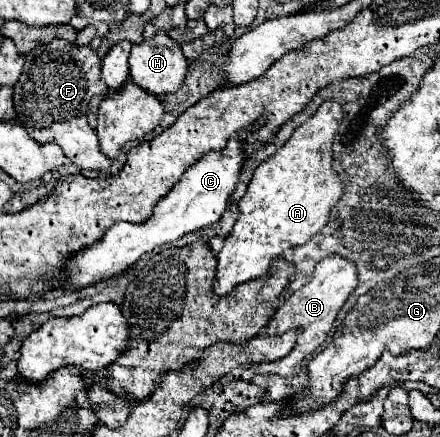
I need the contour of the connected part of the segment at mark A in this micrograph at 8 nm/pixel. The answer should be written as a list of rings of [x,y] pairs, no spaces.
[[[324,102],[274,156],[256,168],[244,198],[238,202],[240,216],[216,256],[218,270],[212,292],[226,296],[238,284],[264,276],[274,258],[288,248],[306,244],[326,226],[332,206],[342,196],[342,182],[332,170],[332,140],[340,120],[342,106]]]

